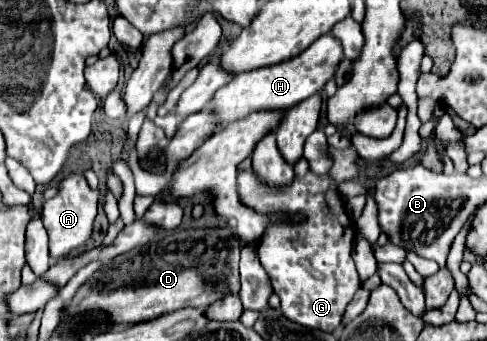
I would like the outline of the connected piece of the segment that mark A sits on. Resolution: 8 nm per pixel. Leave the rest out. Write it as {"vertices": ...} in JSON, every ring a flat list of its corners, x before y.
{"vertices":[[80,175,64,179,60,183,58,195,54,199,46,201,44,211,42,211,42,223,50,237,50,257,62,259,62,257,70,255,74,249,84,247,84,243,92,235,96,215,98,215,98,193,90,189,86,179]]}

